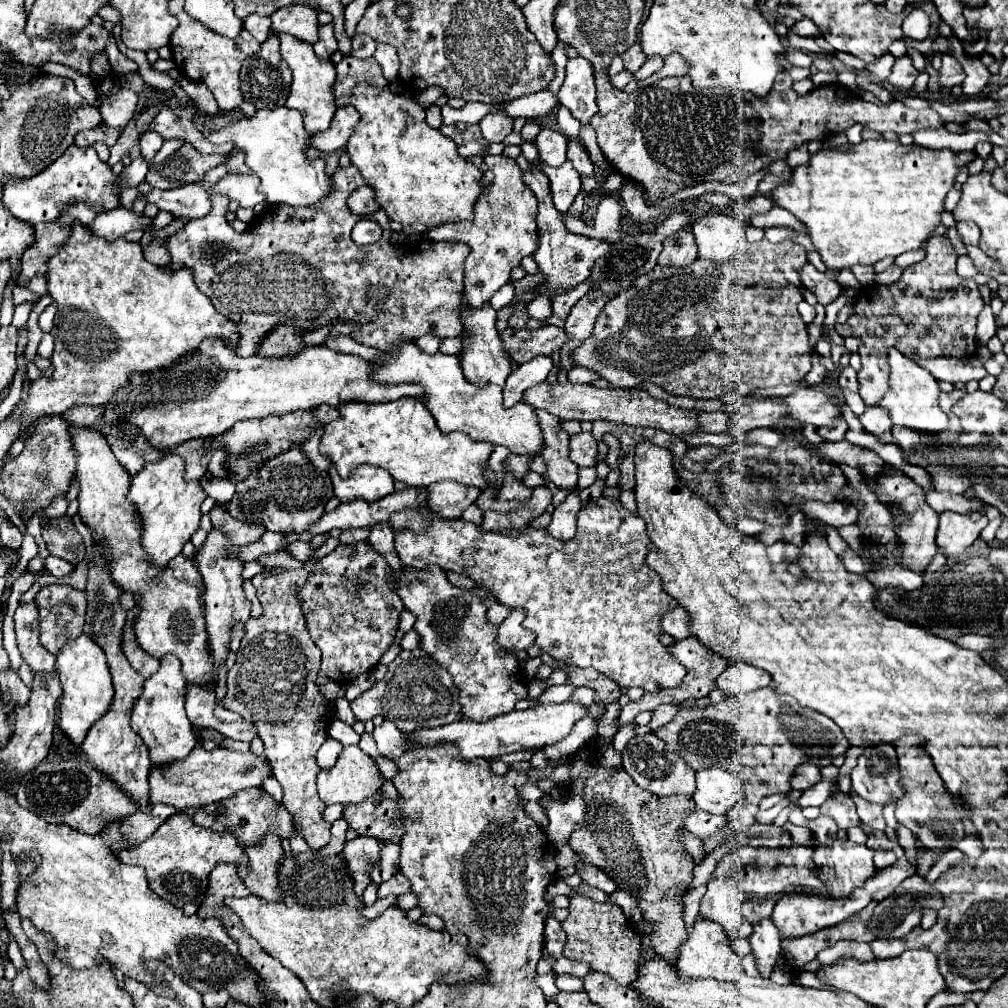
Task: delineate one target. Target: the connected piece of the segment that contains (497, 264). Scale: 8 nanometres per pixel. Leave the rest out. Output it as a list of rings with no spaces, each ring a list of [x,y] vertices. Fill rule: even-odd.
[[[484,156],[486,166],[494,172],[494,180],[488,186],[476,204],[476,216],[470,224],[444,224],[428,232],[430,240],[446,242],[464,242],[472,248],[472,254],[466,258],[464,272],[464,304],[466,308],[482,308],[490,298],[500,290],[508,280],[514,266],[528,254],[534,254],[538,248],[538,226],[536,212],[538,200],[522,182],[522,170],[514,158],[506,156]]]

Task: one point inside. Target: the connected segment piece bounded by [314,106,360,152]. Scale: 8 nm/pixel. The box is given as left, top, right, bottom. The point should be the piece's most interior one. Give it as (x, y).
(336, 136)

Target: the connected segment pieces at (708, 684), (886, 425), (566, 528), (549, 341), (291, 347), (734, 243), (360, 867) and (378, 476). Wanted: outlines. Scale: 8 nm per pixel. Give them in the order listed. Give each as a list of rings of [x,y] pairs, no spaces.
[[[688,636],[688,638],[684,638],[684,640],[678,640],[678,642],[670,644],[668,650],[670,650],[670,654],[686,668],[686,676],[684,676],[682,684],[676,686],[676,688],[666,688],[666,690],[660,690],[660,692],[644,694],[640,700],[630,702],[628,706],[622,708],[622,718],[620,718],[622,724],[632,724],[634,718],[636,718],[636,714],[640,714],[640,712],[644,712],[644,710],[650,710],[650,712],[652,712],[652,710],[654,710],[656,706],[660,706],[660,704],[684,702],[684,700],[690,700],[690,698],[696,700],[696,698],[708,696],[708,692],[716,688],[716,678],[718,678],[718,674],[721,674],[730,665],[729,660],[720,658],[716,652],[712,652],[708,646],[704,646],[696,636]]]
[[[872,406],[866,408],[866,412],[860,416],[860,422],[864,426],[864,430],[868,434],[872,434],[878,442],[882,444],[890,444],[892,442],[892,434],[890,434],[890,418],[888,412],[880,406]]]
[[[572,492],[560,506],[554,508],[548,532],[558,540],[570,540],[576,534],[576,514],[580,506],[578,492]]]
[[[550,324],[536,330],[507,328],[500,333],[500,338],[516,364],[530,362],[538,354],[554,354],[554,350],[560,350],[560,346],[568,340],[564,328],[556,328]]]
[[[278,326],[268,338],[264,338],[264,342],[260,344],[258,356],[282,358],[282,356],[298,354],[304,348],[300,334],[302,334],[302,330],[298,330],[294,326]]]
[[[708,212],[698,216],[692,224],[692,234],[698,244],[698,256],[716,260],[718,264],[748,250],[744,224],[728,214]]]
[[[358,836],[346,842],[342,854],[344,854],[344,860],[348,862],[348,872],[352,874],[356,896],[362,896],[364,888],[368,886],[370,870],[374,862],[380,858],[380,848],[382,848],[382,842],[370,836]]]
[[[330,466],[328,474],[334,484],[334,494],[340,502],[350,502],[358,498],[366,502],[376,502],[394,492],[392,476],[386,470],[374,466],[360,466],[346,480],[338,476],[334,466]]]

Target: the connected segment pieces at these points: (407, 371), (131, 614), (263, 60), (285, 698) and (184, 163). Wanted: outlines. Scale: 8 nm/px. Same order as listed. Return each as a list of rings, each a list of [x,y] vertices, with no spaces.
[[[400,342],[392,350],[384,352],[386,358],[372,362],[372,380],[378,384],[420,384],[424,388],[420,400],[434,414],[436,426],[446,434],[460,430],[474,442],[490,442],[494,446],[506,446],[514,454],[536,456],[542,450],[542,430],[534,408],[526,402],[518,402],[512,408],[502,406],[502,392],[496,384],[474,386],[462,374],[460,356],[446,356],[442,352],[426,354],[414,342]]]
[[[130,608],[128,610],[128,622],[124,626],[124,642],[122,642],[122,650],[124,650],[124,656],[128,658],[130,666],[140,672],[144,678],[150,678],[156,670],[158,670],[158,660],[148,656],[136,642],[136,636],[132,632],[132,624],[134,624],[134,618],[138,616],[136,614],[138,608]]]
[[[270,36],[262,46],[258,54],[252,54],[250,58],[244,60],[242,74],[240,74],[240,90],[244,94],[246,102],[252,102],[256,108],[276,108],[284,106],[286,98],[290,94],[290,82],[292,82],[292,72],[288,64],[280,56],[280,40],[278,36]]]
[[[312,560],[298,570],[282,570],[276,576],[258,574],[252,578],[252,584],[256,588],[256,594],[258,594],[258,600],[262,602],[264,612],[260,618],[246,622],[246,636],[242,638],[234,666],[228,670],[228,692],[224,696],[224,708],[242,716],[252,716],[258,736],[264,742],[264,754],[272,766],[272,774],[284,788],[282,804],[294,816],[296,826],[300,826],[298,834],[310,844],[310,848],[320,850],[330,840],[330,822],[322,818],[326,804],[318,798],[318,792],[316,792],[316,776],[320,772],[320,766],[316,764],[316,752],[328,738],[326,726],[328,726],[330,702],[320,694],[314,682],[318,678],[320,650],[316,648],[316,644],[308,634],[300,600],[296,598],[298,588],[306,584],[308,568],[312,568],[316,562],[318,560]]]
[[[186,144],[176,154],[154,164],[146,174],[146,182],[160,190],[180,188],[184,184],[198,182],[202,174],[206,174],[210,168],[224,162],[226,162],[226,156],[220,156],[220,154],[204,156],[192,144]]]

